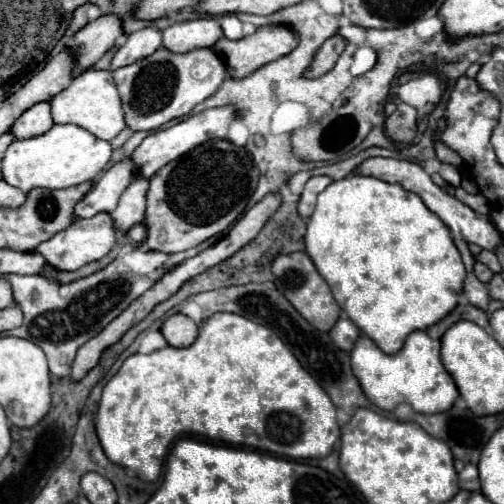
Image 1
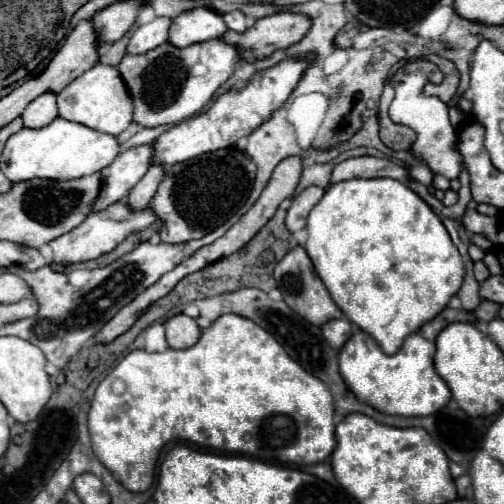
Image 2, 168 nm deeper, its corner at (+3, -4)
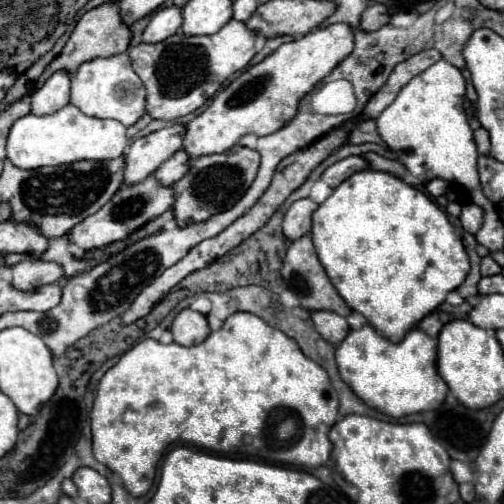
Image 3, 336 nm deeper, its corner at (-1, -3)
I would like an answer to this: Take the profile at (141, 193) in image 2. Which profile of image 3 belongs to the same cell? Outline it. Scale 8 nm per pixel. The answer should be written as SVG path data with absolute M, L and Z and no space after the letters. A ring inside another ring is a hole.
M178 150L170 160L166 160L158 170L156 170L156 178L160 182L166 182L168 184L174 184L178 182L190 168L190 156L186 150Z

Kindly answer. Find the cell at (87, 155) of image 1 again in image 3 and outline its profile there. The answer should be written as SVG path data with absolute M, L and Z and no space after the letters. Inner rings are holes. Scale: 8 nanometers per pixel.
M74 104L46 116L26 114L18 118L8 136L8 160L18 168L60 166L78 160L112 160L122 156L128 144L126 126L118 120L102 120L82 114Z

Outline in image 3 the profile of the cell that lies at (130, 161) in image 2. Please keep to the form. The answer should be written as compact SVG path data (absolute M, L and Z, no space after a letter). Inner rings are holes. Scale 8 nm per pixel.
M174 124L164 130L156 130L148 136L136 138L126 148L126 172L124 184L142 182L148 174L154 174L174 152L182 148L186 126Z

